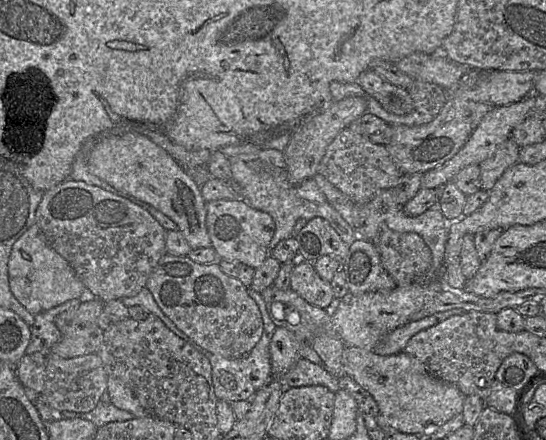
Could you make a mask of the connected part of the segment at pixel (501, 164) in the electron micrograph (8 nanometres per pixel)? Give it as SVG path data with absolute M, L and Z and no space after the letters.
M509 137L495 150L493 155L479 164L481 189L490 191L511 166L519 161L520 147Z

